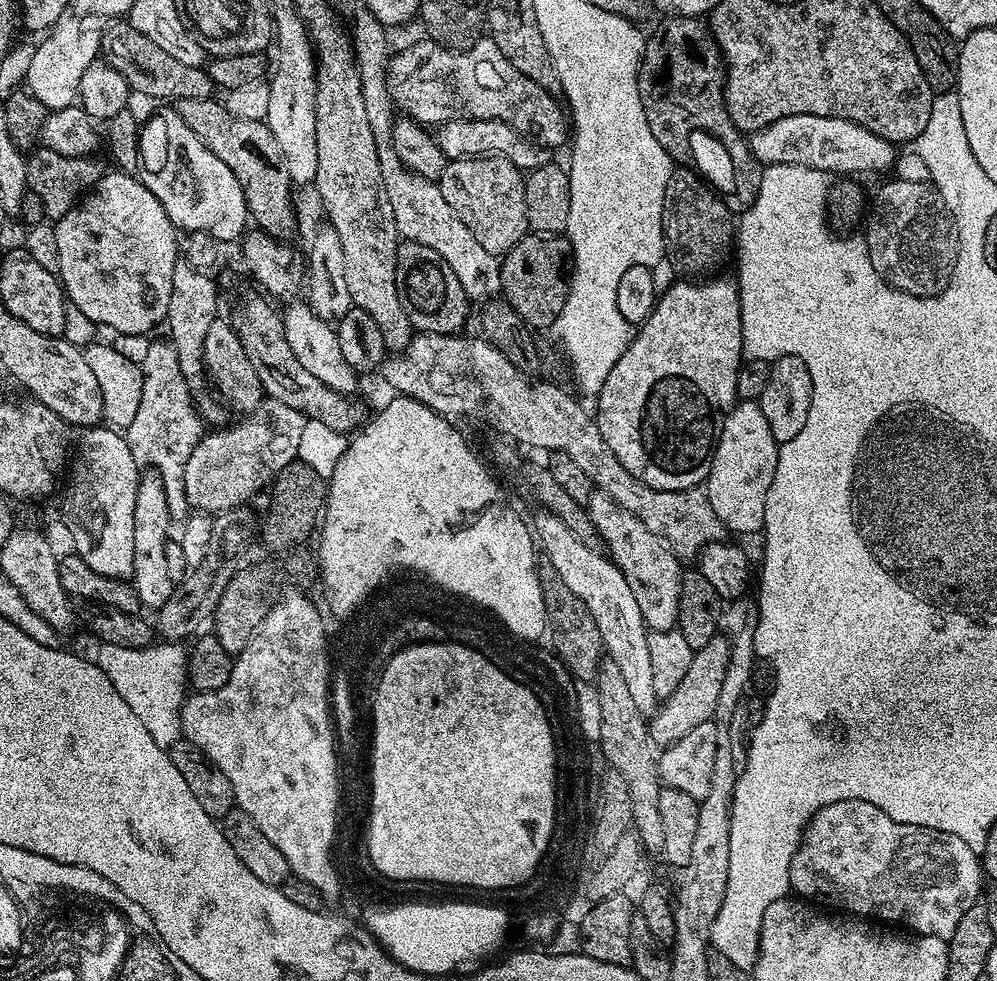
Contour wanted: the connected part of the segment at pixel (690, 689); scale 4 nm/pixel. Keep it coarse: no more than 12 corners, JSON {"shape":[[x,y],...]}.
{"shape":[[729,637],[693,651],[674,694],[651,717],[657,745],[713,719]]}

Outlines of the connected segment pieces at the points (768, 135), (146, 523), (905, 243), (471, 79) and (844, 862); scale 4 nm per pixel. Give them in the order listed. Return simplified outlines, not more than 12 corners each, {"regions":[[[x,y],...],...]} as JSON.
{"regions":[[[794,114],[747,137],[761,165],[884,172],[897,145]],[[141,475],[130,583],[145,609],[174,587],[166,560],[174,521],[163,482]],[[888,180],[866,208],[874,270],[937,296],[958,227],[924,180]],[[421,38],[389,59],[388,93],[425,126],[501,120],[541,148],[570,140],[549,89],[491,38]],[[818,810],[791,891],[943,940],[981,899],[962,838]]]}

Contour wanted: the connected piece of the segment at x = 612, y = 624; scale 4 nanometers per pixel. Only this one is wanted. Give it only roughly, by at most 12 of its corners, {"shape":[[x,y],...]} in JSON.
{"shape":[[537,511],[534,536],[586,602],[638,710],[661,703],[650,631],[622,570]]}

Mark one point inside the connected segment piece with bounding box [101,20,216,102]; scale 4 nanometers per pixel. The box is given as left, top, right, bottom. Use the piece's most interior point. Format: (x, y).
(150, 71)

